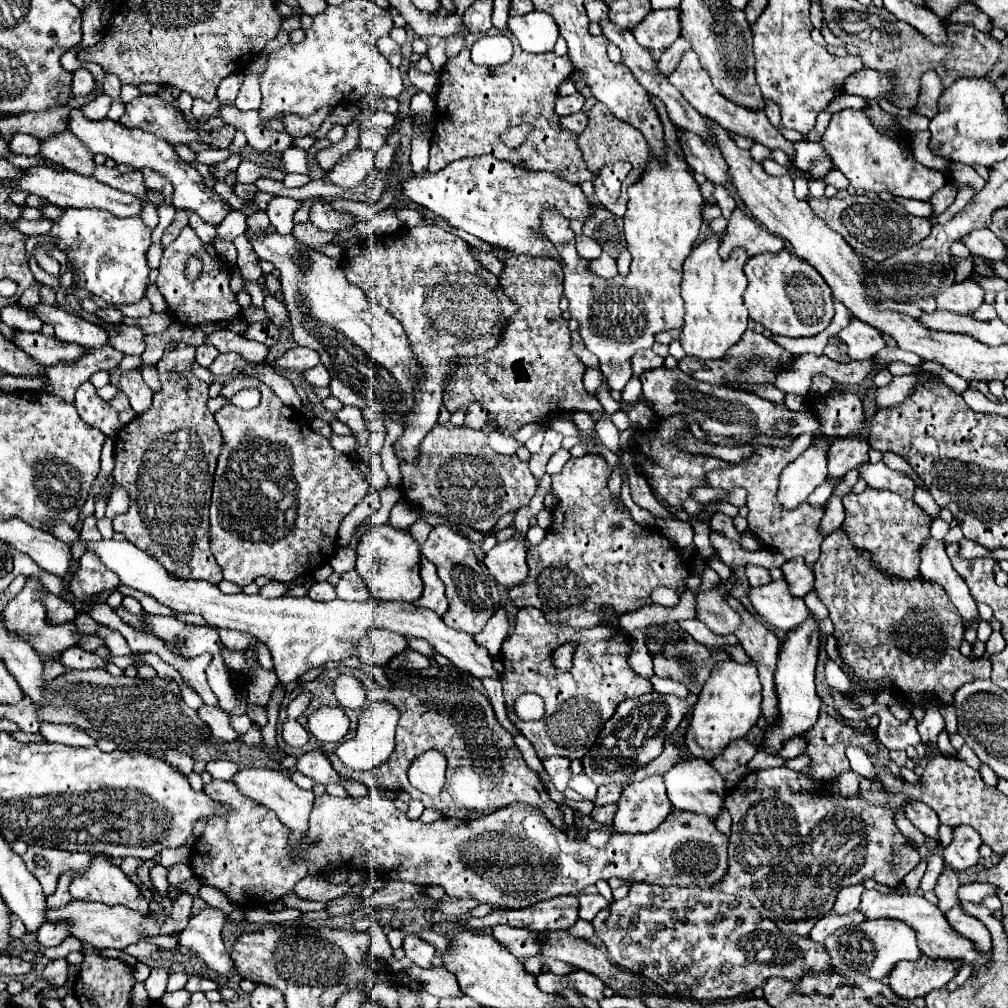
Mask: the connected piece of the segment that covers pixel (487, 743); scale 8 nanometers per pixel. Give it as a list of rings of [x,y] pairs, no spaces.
[[[347,668],[347,674],[353,674],[365,684],[369,702],[379,698],[389,702],[389,698],[395,698],[393,706],[401,712],[401,716],[395,734],[397,746],[387,762],[387,768],[389,768],[389,778],[391,774],[397,776],[399,790],[407,790],[405,774],[411,766],[411,760],[415,760],[427,750],[439,750],[447,758],[447,782],[443,792],[437,798],[427,798],[425,804],[441,810],[445,818],[475,820],[507,804],[529,802],[527,786],[541,786],[541,812],[555,828],[565,832],[563,812],[549,798],[541,780],[539,778],[533,780],[533,772],[525,766],[521,750],[515,746],[513,736],[497,722],[487,696],[483,696],[481,692],[477,692],[475,688],[463,682],[447,682],[443,678],[423,678],[419,676],[419,672],[415,672],[413,682],[411,678],[407,678],[411,674],[399,674],[399,688],[393,686],[389,692],[381,690],[373,682],[373,678],[363,670]]]

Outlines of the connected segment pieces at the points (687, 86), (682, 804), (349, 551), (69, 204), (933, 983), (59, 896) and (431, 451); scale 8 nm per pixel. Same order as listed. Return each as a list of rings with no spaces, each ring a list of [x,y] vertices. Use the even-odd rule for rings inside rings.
[[[693,50],[683,52],[677,70],[669,76],[669,82],[683,94],[683,98],[685,98],[689,104],[693,104],[693,108],[695,108],[697,112],[703,112],[709,120],[715,120],[721,128],[733,130],[735,134],[745,136],[745,138],[751,138],[751,140],[755,140],[755,142],[759,142],[759,144],[763,144],[763,146],[767,146],[767,148],[771,148],[771,150],[781,148],[781,150],[789,156],[789,162],[793,162],[793,156],[795,156],[793,144],[791,144],[789,140],[785,140],[783,134],[767,120],[765,112],[763,112],[763,110],[755,110],[755,112],[753,112],[753,110],[747,110],[747,108],[743,108],[743,106],[739,106],[739,104],[731,104],[731,100],[723,98],[723,96],[715,90],[715,86],[711,84],[711,78],[709,78],[707,70],[699,64],[699,58],[697,58],[697,54],[695,54]]]
[[[691,758],[685,764],[675,764],[665,774],[665,784],[667,784],[667,796],[669,796],[671,804],[675,806],[675,810],[705,814],[711,820],[715,820],[725,810],[725,796],[727,796],[725,780],[707,760]]]
[[[351,540],[347,548],[339,548],[335,558],[331,560],[331,566],[335,570],[335,574],[343,576],[345,572],[355,568],[355,548],[357,548],[357,540]]]
[[[37,166],[37,168],[29,168],[25,170],[23,178],[15,178],[11,180],[11,188],[13,190],[27,190],[31,194],[43,196],[47,198],[51,204],[61,206],[61,208],[97,208],[97,210],[107,210],[117,218],[129,218],[129,216],[139,216],[143,212],[143,200],[139,200],[133,194],[115,190],[91,176],[79,176],[77,172],[65,170],[65,172],[55,172],[49,166]]]
[[[921,956],[921,960],[915,962],[899,962],[889,974],[889,988],[899,998],[913,1000],[947,986],[957,970],[955,964],[943,964],[943,960],[927,960],[927,956]]]
[[[65,872],[65,874],[59,878],[59,884],[57,884],[55,894],[47,896],[47,906],[49,906],[51,910],[63,908],[63,906],[67,906],[67,904],[73,900],[73,896],[69,894],[69,882],[71,882],[71,872]]]
[[[451,422],[445,426],[435,426],[431,430],[431,434],[427,434],[421,442],[421,452],[419,458],[415,462],[401,462],[401,492],[403,498],[417,510],[425,510],[425,512],[435,512],[445,516],[449,522],[455,524],[465,524],[481,534],[487,534],[493,530],[495,522],[505,514],[511,512],[515,508],[527,506],[533,492],[537,490],[539,480],[531,474],[529,470],[529,462],[521,462],[515,454],[513,456],[505,456],[505,454],[497,454],[495,450],[491,450],[491,446],[487,444],[487,436],[483,432],[471,430],[467,426],[453,426]]]

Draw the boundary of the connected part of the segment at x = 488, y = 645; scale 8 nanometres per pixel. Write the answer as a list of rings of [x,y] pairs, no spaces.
[[[499,608],[499,612],[495,612],[495,616],[491,616],[491,620],[485,624],[485,628],[475,634],[475,642],[479,646],[483,646],[493,658],[499,654],[503,640],[507,638],[509,626],[507,626],[507,614],[503,608]]]

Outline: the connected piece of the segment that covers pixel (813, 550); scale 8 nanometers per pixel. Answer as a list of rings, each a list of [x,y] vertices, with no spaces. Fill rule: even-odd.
[[[801,434],[801,438],[795,440],[795,444],[791,448],[763,448],[759,446],[755,450],[755,454],[739,464],[733,464],[727,470],[715,470],[707,474],[707,482],[711,488],[735,488],[741,486],[749,492],[747,496],[747,506],[749,506],[749,528],[757,534],[757,538],[761,540],[761,544],[767,550],[773,552],[781,552],[785,558],[795,558],[795,556],[803,556],[807,560],[807,566],[813,566],[815,560],[819,558],[819,546],[823,542],[823,538],[817,534],[817,526],[823,518],[823,508],[813,508],[807,502],[801,504],[799,508],[785,512],[779,508],[775,494],[777,494],[777,484],[779,484],[779,474],[785,468],[785,464],[789,464],[791,460],[795,460],[805,448],[809,448],[813,436],[809,434]]]

